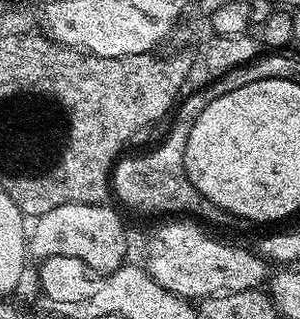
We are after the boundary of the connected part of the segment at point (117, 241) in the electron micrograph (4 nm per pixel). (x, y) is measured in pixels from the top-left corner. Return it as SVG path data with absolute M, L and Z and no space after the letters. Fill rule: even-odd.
M60 204L60 208L52 208L52 212L44 212L37 215L35 224L28 234L28 250L31 255L36 256L35 259L41 260L44 258L51 258L52 256L72 256L76 260L80 260L84 264L88 264L88 268L100 274L111 274L113 270L118 270L127 261L126 258L126 230L122 227L122 218L114 210L109 210L109 205L103 204L100 206L89 206L88 204Z

